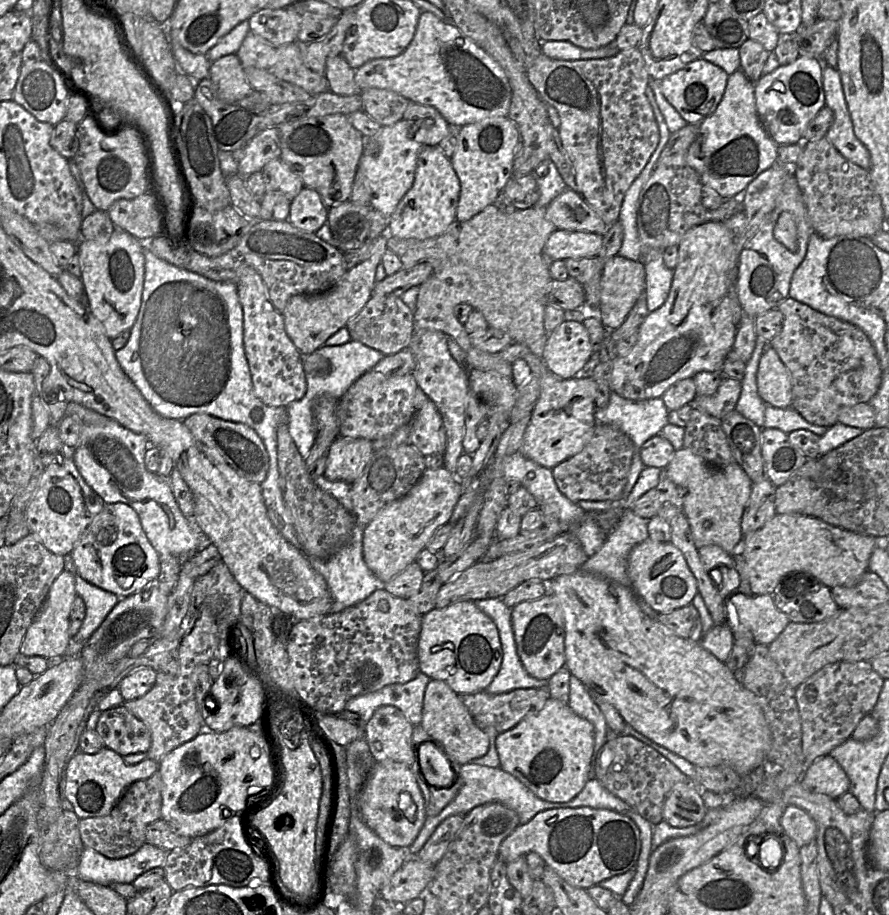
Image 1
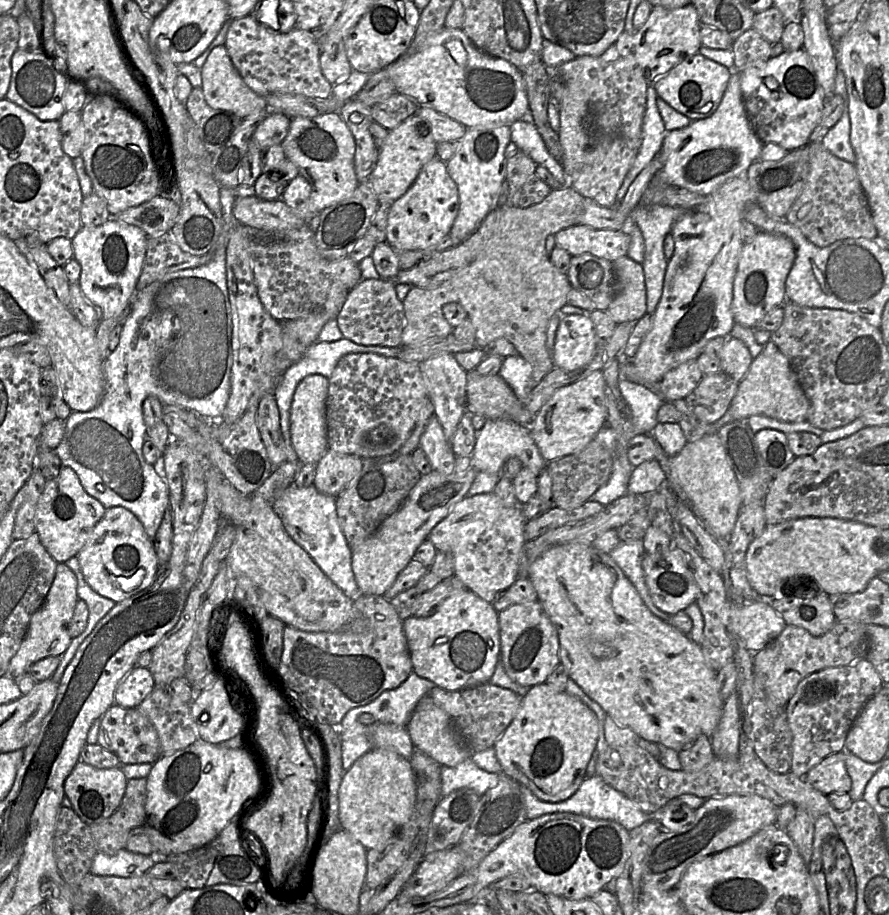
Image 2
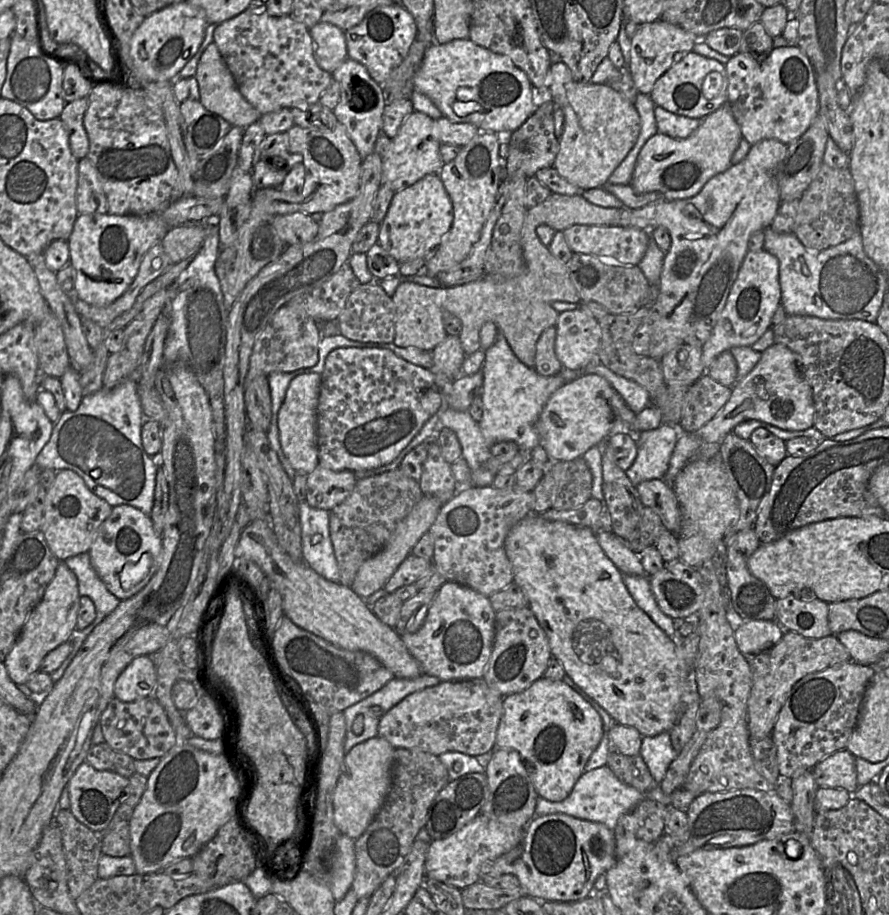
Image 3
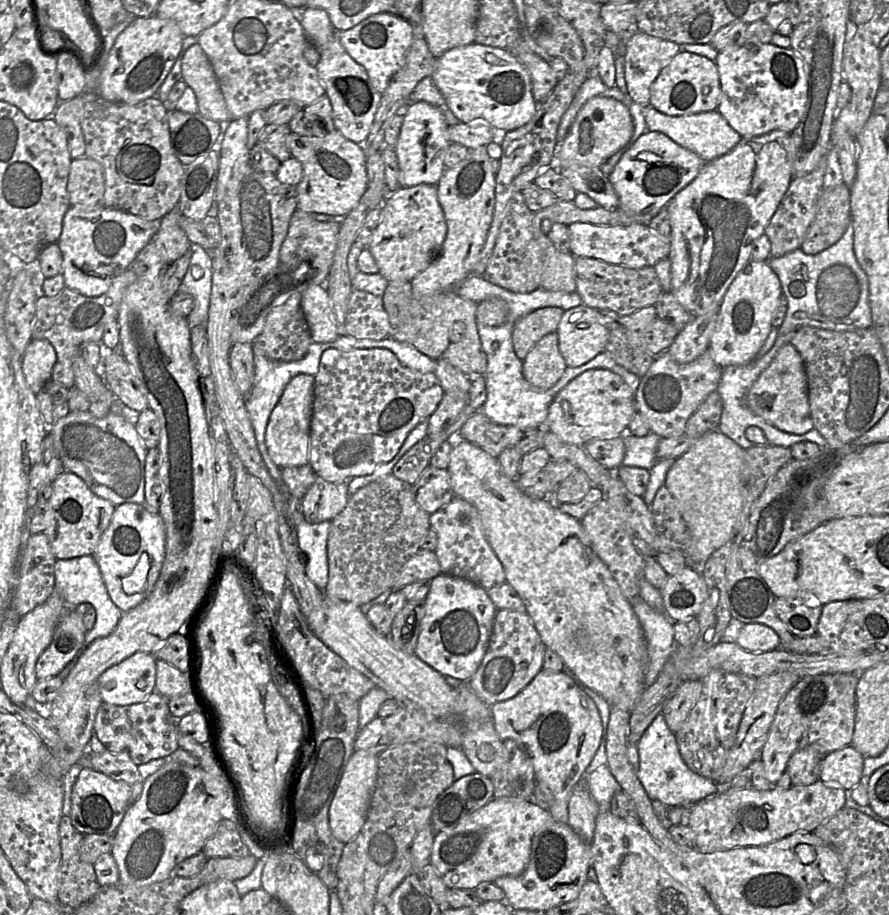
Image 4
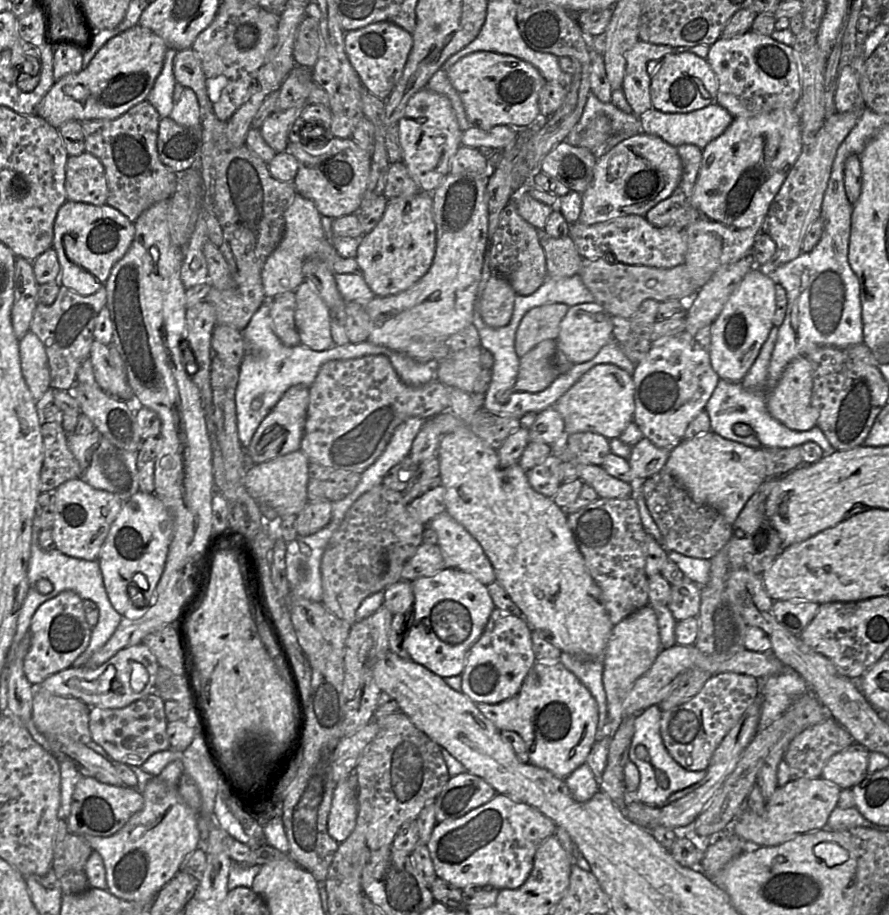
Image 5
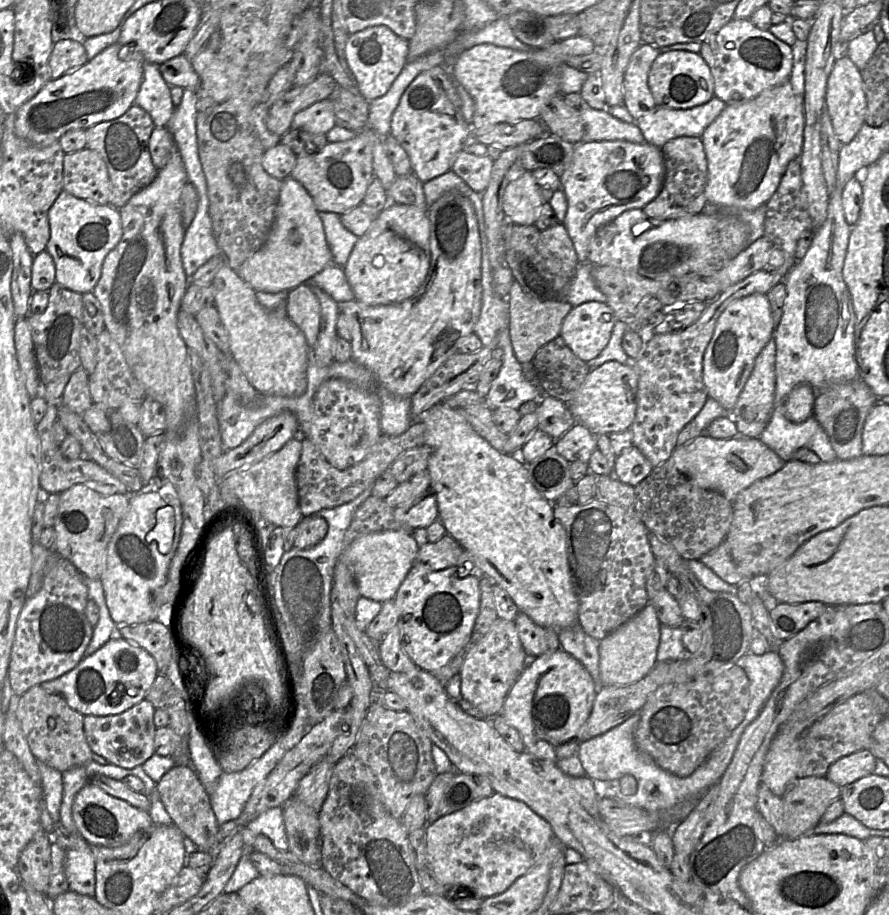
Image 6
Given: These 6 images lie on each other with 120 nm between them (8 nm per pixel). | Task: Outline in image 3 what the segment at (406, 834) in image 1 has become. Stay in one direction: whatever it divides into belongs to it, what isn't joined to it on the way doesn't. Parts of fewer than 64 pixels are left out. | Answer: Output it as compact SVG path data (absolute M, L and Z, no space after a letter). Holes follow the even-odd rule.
M376 736L346 754L333 796L334 823L341 834L358 839L384 804L391 788L395 749L386 739Z

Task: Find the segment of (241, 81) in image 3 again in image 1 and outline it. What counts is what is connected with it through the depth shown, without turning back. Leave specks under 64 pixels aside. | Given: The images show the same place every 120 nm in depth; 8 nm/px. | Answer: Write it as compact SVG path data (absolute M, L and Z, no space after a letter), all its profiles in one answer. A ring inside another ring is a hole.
M250 31L243 40L236 55L243 68L255 67L262 69L281 80L301 87L311 96L316 96L327 91L330 92L328 90L328 81L326 77L312 71L304 64L301 54L301 44L298 41L276 46Z

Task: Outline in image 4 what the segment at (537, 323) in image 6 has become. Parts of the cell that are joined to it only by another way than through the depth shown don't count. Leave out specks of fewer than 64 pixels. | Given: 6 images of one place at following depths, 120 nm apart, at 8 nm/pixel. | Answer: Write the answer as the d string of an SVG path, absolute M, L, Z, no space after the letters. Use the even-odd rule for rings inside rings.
M545 307L516 321L512 332L512 342L514 352L520 360L523 361L533 346L545 335L557 333L564 312L558 307Z

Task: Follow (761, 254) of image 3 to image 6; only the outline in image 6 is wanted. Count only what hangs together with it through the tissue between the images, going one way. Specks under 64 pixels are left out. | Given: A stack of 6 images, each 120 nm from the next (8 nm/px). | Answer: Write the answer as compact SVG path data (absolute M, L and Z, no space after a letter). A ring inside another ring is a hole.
M754 293L730 303L717 320L703 356L703 382L708 396L732 411L754 367L755 359L774 337L766 294Z

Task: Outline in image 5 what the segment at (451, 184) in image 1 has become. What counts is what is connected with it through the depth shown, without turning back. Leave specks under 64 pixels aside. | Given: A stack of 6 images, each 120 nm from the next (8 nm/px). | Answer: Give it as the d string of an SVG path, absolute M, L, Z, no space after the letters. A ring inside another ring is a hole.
M432 193L388 199L377 226L363 235L355 257L360 274L377 297L396 295L413 286L431 268L436 253L436 225Z

